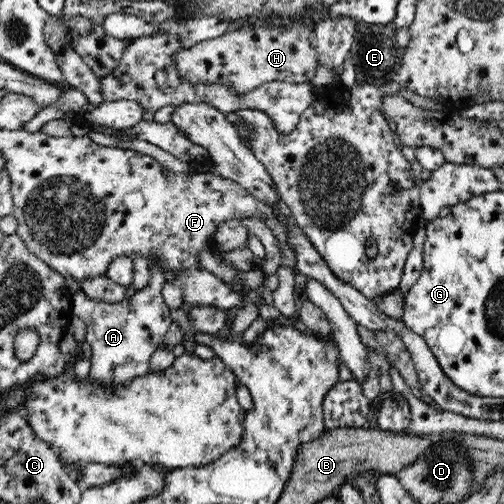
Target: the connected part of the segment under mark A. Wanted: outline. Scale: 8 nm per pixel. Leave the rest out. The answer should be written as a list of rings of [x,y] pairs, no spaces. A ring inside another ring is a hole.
[[[155,268],[150,269],[150,285],[129,300],[98,302],[86,297],[82,291],[74,294],[72,314],[78,315],[86,323],[86,341],[92,347],[92,370],[88,377],[115,385],[149,371],[150,358],[163,344],[172,323],[170,307],[162,296],[162,286],[166,284],[164,274]]]

